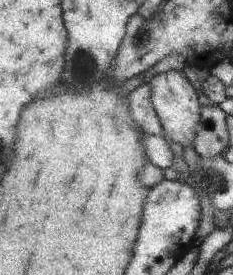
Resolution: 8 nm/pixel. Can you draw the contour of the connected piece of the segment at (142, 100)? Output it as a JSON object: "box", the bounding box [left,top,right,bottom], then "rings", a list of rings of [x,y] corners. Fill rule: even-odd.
{"box":[130,83,165,138],"rings":[[[149,83],[141,84],[130,94],[133,117],[143,126],[148,135],[165,138],[164,129],[153,103],[153,88]]]}

